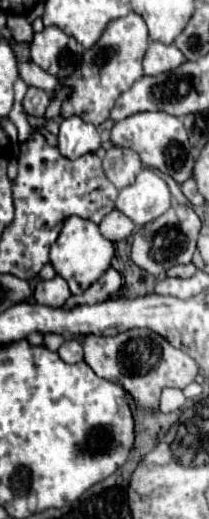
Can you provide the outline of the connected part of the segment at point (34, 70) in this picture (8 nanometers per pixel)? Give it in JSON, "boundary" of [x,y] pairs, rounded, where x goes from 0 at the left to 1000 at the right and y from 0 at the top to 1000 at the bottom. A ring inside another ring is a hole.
{"boundary":[[[91,123],[91,139],[100,139],[100,150],[129,166],[167,166],[167,170],[206,170],[215,177],[254,181],[282,173],[282,154],[225,139],[206,139],[177,123]]]}

